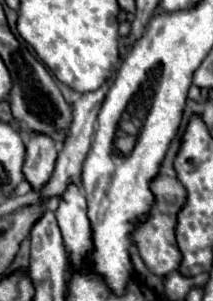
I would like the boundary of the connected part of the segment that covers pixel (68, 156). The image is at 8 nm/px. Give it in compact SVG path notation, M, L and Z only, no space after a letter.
M107 80L99 90L93 90L93 92L85 92L81 94L75 104L73 104L73 114L75 114L75 122L71 126L71 138L67 138L67 142L63 144L63 150L57 158L57 166L55 166L55 172L53 172L53 178L51 182L41 190L45 196L61 196L69 184L77 184L81 186L81 170L83 170L83 162L87 158L87 152L89 152L89 146L91 146L91 136L95 132L95 122L97 122L97 114L101 110L101 104L103 104L103 98L107 96L107 90L111 88L111 82L113 80Z

